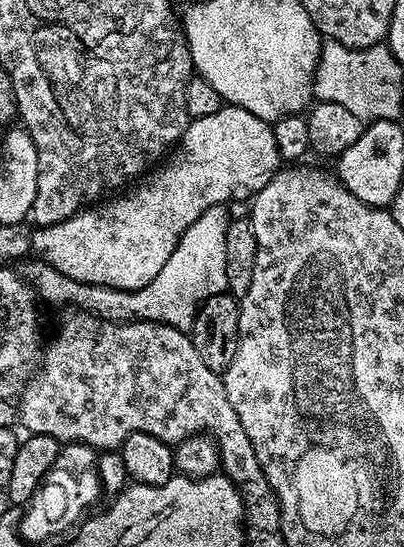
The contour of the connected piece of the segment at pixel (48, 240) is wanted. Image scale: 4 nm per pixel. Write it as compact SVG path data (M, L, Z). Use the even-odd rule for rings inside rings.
M224 104L213 115L191 119L180 135L171 157L163 164L149 169L133 185L137 186L129 194L121 193L116 196L121 198L105 206L100 204L95 208L83 208L61 222L41 225L33 233L32 249L48 265L62 272L62 276L72 280L91 286L110 286L113 290L140 290L150 284L158 272L162 272L162 264L170 260L170 252L174 252L186 228L190 228L190 224L194 224L202 212L212 206L229 204L235 198L251 199L281 166L282 159L274 144L271 125L240 106Z

